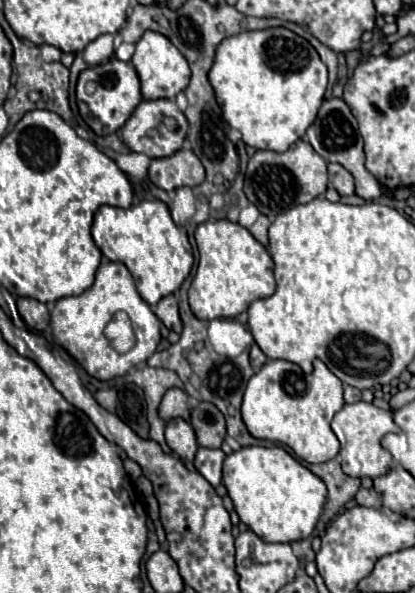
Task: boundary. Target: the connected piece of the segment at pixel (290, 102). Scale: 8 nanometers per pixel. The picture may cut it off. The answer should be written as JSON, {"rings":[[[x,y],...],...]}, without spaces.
{"rings":[[[267,27],[261,31],[243,31],[223,39],[217,45],[213,67],[209,69],[209,83],[217,95],[217,103],[225,115],[225,121],[239,129],[243,141],[255,149],[287,151],[297,139],[301,139],[307,127],[315,121],[327,89],[328,69],[319,59],[313,45],[285,27]]]}

